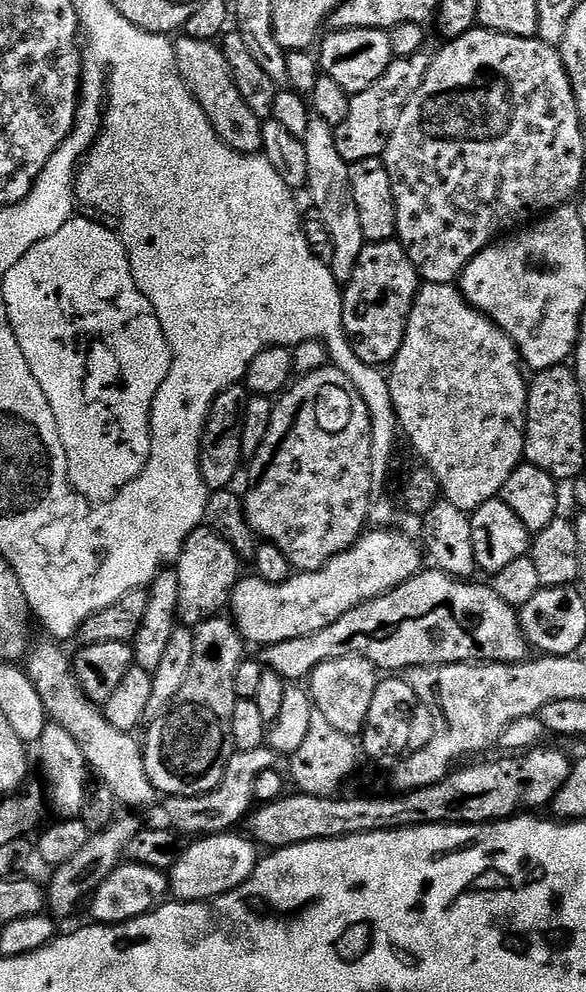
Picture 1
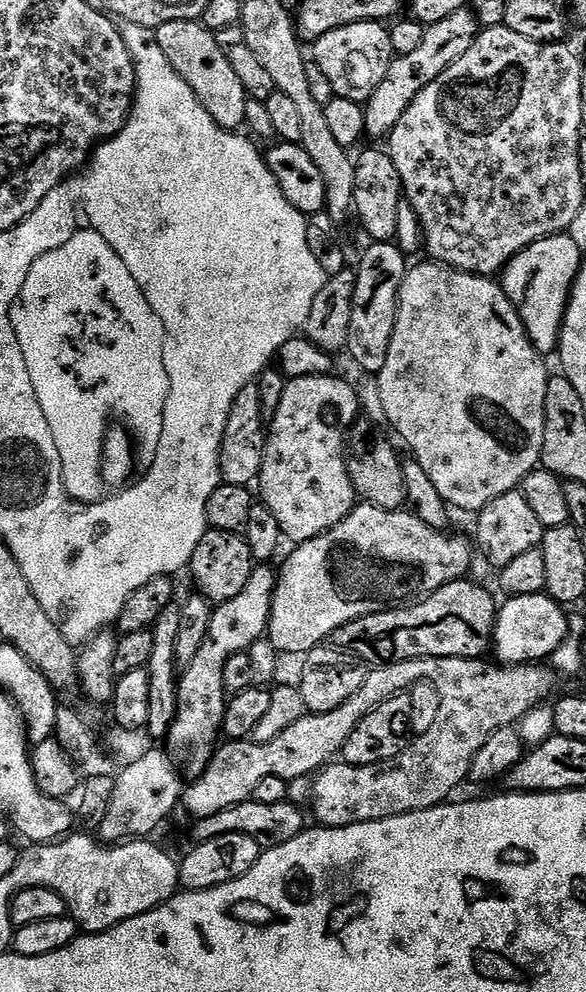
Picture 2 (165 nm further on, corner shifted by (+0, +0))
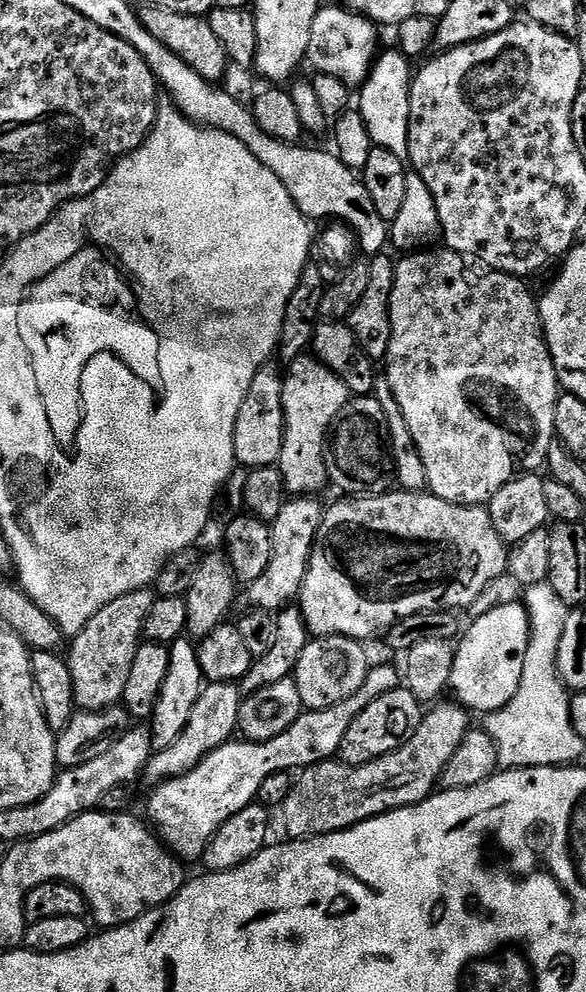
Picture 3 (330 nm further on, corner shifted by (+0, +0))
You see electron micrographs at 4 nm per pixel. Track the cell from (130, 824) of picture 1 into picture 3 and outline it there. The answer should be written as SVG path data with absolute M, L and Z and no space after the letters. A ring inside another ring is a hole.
M207 683L200 692L198 702L191 711L185 730L174 745L155 752L145 768L145 777L159 784L167 779L178 778L190 772L208 753L229 742L237 733L242 693L236 684Z

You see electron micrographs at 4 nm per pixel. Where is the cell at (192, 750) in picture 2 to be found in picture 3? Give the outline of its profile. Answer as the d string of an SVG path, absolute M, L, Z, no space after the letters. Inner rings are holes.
M298 496L285 499L278 518L270 521L270 566L266 566L266 574L243 589L242 596L248 599L247 607L279 610L291 605L300 595L300 588L306 578L306 570L310 562L312 547L316 541L318 530L322 526L325 505L311 496Z

